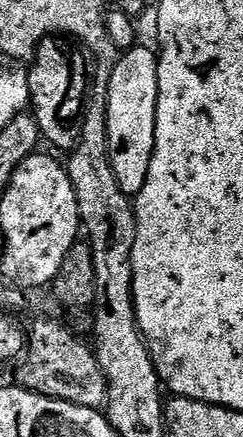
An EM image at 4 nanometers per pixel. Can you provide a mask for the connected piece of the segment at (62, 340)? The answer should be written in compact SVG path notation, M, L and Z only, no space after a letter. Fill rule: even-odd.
M42 318L31 330L24 346L26 363L17 381L27 390L40 396L71 402L84 408L102 410L106 405L106 377L93 349L86 346L65 326L54 318Z

